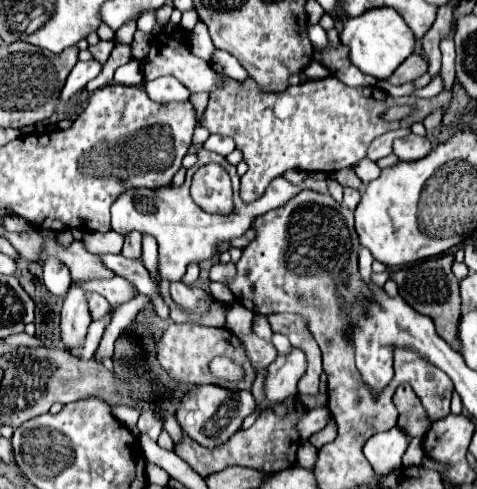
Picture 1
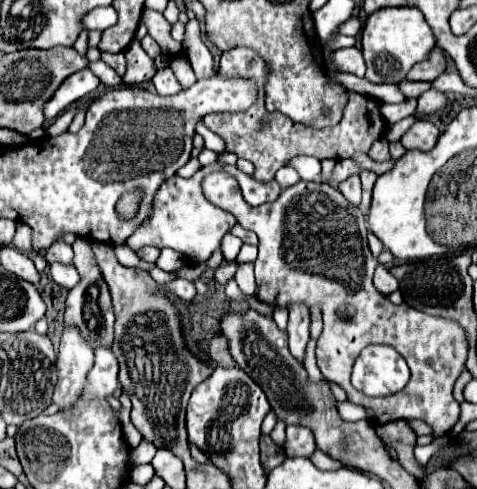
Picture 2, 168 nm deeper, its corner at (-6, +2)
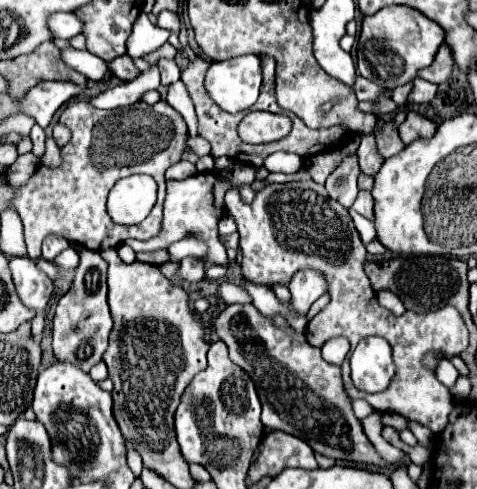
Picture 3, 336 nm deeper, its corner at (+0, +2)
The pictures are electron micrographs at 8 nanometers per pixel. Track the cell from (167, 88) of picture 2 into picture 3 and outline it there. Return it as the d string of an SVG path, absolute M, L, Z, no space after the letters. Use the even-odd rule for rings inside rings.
M160 58L160 60L156 62L156 66L158 66L158 70L160 70L160 76L162 76L162 84L164 84L164 86L170 86L170 84L174 84L174 82L180 80L180 70L178 70L178 66L176 66L174 60Z

